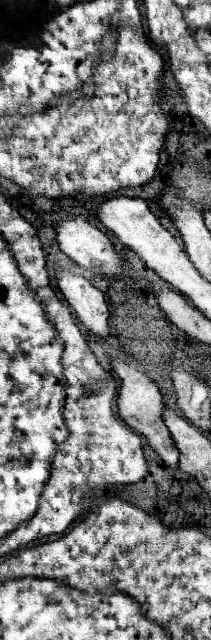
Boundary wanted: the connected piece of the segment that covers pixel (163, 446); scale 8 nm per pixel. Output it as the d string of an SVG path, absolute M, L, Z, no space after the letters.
M112 360L112 368L116 370L116 374L122 380L122 388L120 388L120 396L118 396L118 410L120 410L122 420L130 428L134 428L142 436L146 436L148 444L158 452L158 456L166 462L166 466L176 470L178 468L178 448L174 446L174 440L172 440L172 436L170 436L170 432L168 432L168 428L162 420L164 402L162 402L162 394L160 394L158 386L148 376L144 376L142 372L130 368L122 360Z

